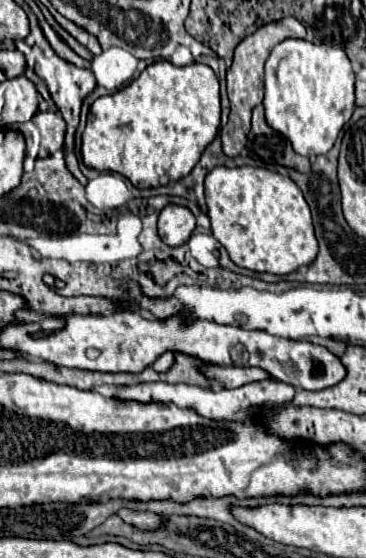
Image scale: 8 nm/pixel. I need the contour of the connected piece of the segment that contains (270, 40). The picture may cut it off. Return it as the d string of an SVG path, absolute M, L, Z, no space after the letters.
M283 18L271 24L261 26L255 30L251 36L247 36L237 48L235 48L235 58L231 68L227 70L227 94L231 102L231 114L227 126L221 128L221 142L223 142L223 152L231 158L239 156L247 142L247 134L251 130L251 110L255 104L263 102L263 64L271 52L271 48L287 38L305 38L305 26L297 18Z

